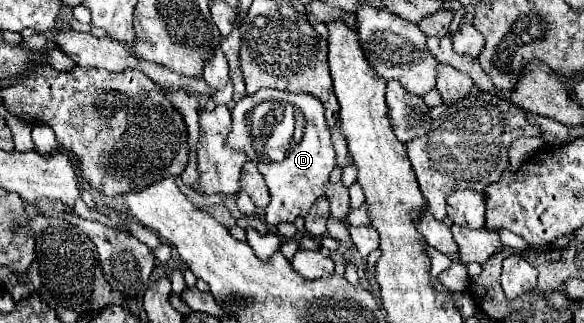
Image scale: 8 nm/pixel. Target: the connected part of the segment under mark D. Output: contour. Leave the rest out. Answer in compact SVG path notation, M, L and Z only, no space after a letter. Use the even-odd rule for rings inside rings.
M273 88L257 90L251 96L241 98L231 110L233 128L227 144L237 150L245 150L249 160L257 164L269 186L271 202L265 208L265 220L271 226L279 222L293 222L297 216L307 216L315 198L323 196L323 184L335 168L335 150L331 144L331 132L325 122L325 108L313 94L283 92ZM285 102L295 108L297 116L303 116L299 138L281 138L277 128L277 104Z

